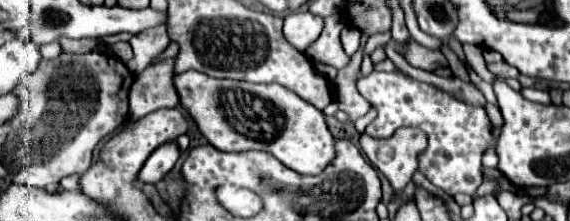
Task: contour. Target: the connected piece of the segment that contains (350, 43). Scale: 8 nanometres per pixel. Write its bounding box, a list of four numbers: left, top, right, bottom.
[341,25,361,55]

